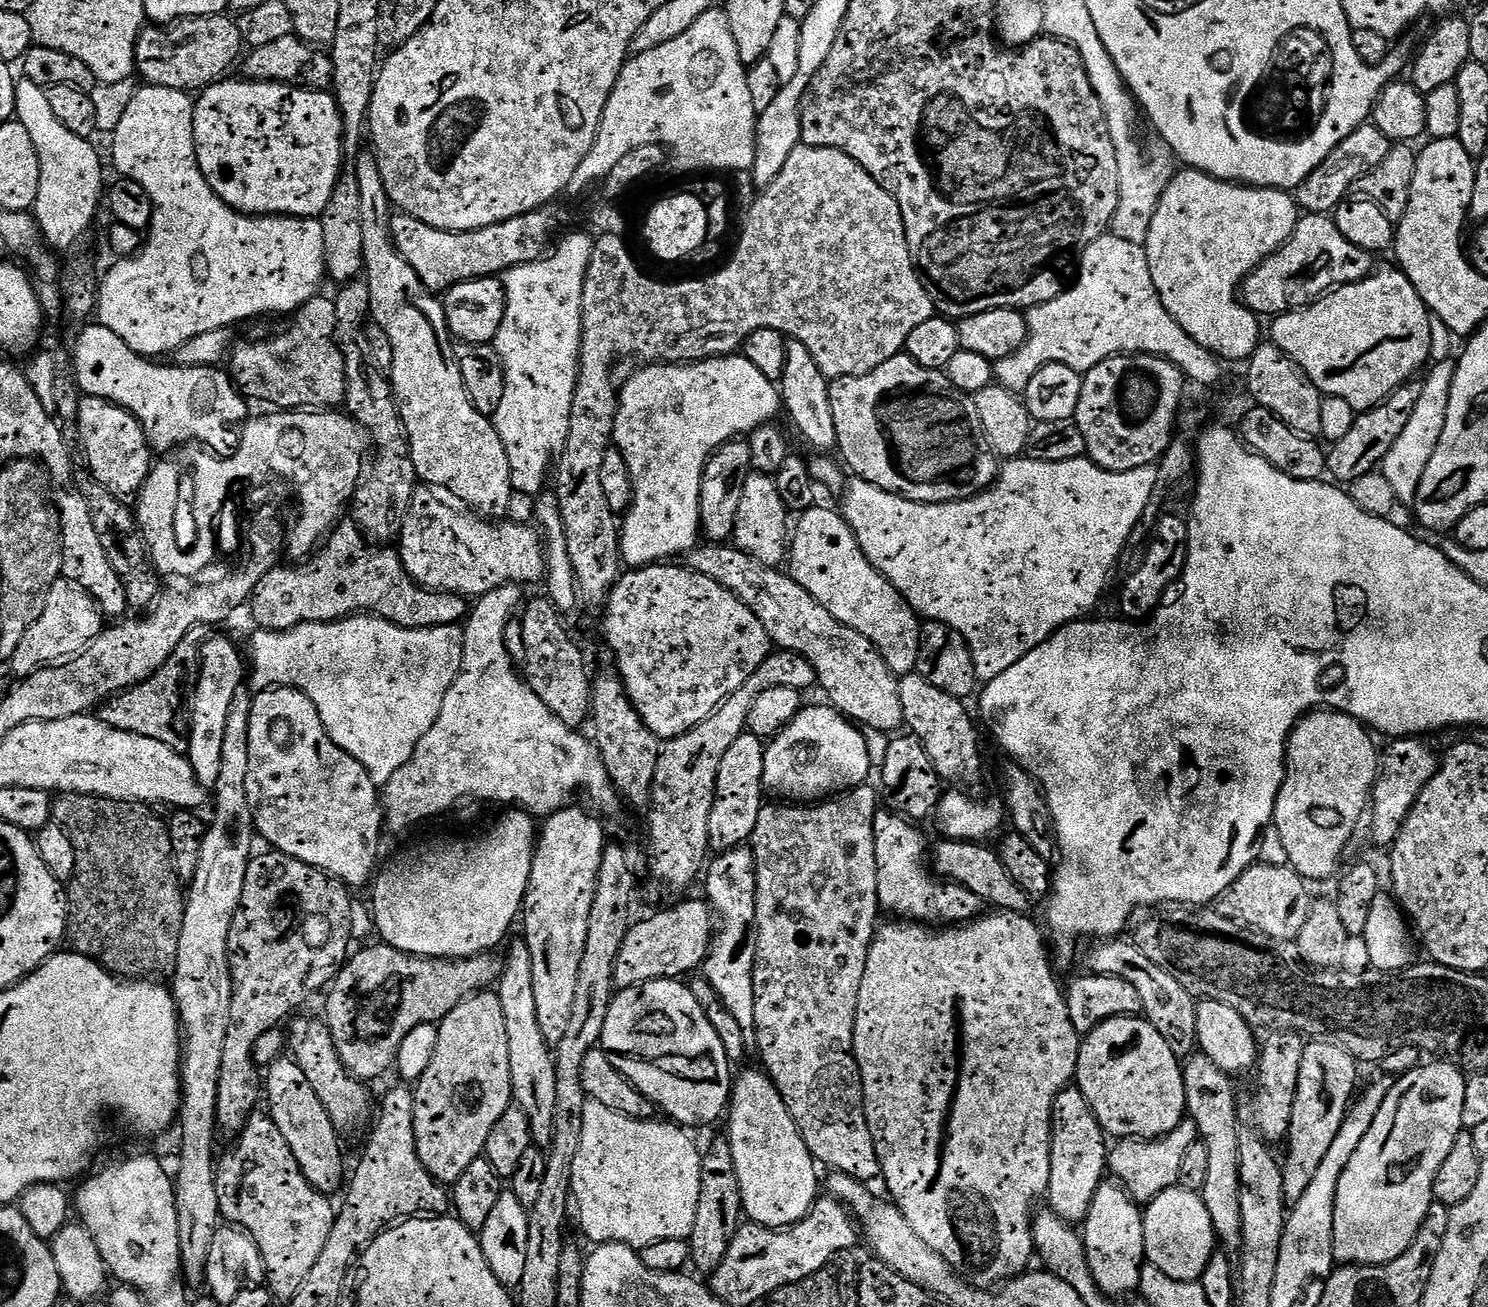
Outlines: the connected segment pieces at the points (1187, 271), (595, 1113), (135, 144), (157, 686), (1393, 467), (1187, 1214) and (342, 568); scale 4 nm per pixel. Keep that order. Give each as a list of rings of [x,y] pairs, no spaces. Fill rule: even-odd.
[[[1180,171],[1173,175],[1166,186],[1162,202],[1158,202],[1154,222],[1150,222],[1146,245],[1150,278],[1154,278],[1158,298],[1162,306],[1170,310],[1170,318],[1174,318],[1174,322],[1178,322],[1178,326],[1182,326],[1182,330],[1186,330],[1186,334],[1198,342],[1198,346],[1206,346],[1206,350],[1224,362],[1247,361],[1262,342],[1261,321],[1255,312],[1244,305],[1238,293],[1246,277],[1292,237],[1302,215],[1301,209],[1295,195],[1283,188],[1254,188],[1227,180],[1216,180],[1205,172]]]
[[[588,1099],[582,1110],[582,1142],[578,1154],[574,1158],[574,1174],[572,1175],[572,1199],[574,1212],[580,1215],[580,1228],[584,1231],[585,1241],[593,1240],[593,1245],[625,1244],[634,1249],[642,1249],[650,1246],[650,1242],[662,1242],[666,1238],[678,1238],[687,1240],[688,1235],[694,1230],[694,1214],[698,1210],[698,1194],[700,1193],[700,1158],[701,1149],[696,1149],[696,1144],[687,1136],[683,1127],[672,1122],[659,1124],[659,1119],[635,1120],[629,1116],[618,1114],[614,1110],[606,1110],[602,1102],[594,1102]]]
[[[148,84],[147,86],[137,87],[136,93],[130,99],[130,104],[126,109],[126,114],[123,115],[121,122],[119,122],[115,132],[111,133],[110,140],[112,140],[112,160],[116,163],[116,168],[120,171],[121,177],[138,182],[138,186],[143,186],[146,189],[146,194],[150,194],[150,202],[154,202],[154,214],[152,215],[152,224],[146,230],[146,239],[143,241],[142,247],[135,256],[127,258],[120,258],[115,261],[116,265],[109,270],[108,273],[103,273],[100,281],[100,291],[96,302],[96,312],[98,313],[98,323],[106,326],[110,330],[114,330],[114,334],[118,334],[118,338],[122,338],[122,342],[126,342],[126,346],[130,346],[130,350],[137,352],[139,356],[147,356],[149,358],[164,358],[167,354],[175,353],[177,348],[181,348],[186,342],[190,342],[190,338],[198,338],[198,334],[207,334],[209,330],[218,330],[219,328],[232,328],[240,324],[243,320],[252,320],[255,316],[268,316],[271,312],[288,312],[287,314],[295,313],[296,309],[301,304],[305,304],[313,296],[321,291],[320,283],[326,280],[326,271],[324,266],[324,252],[323,252],[323,236],[322,226],[319,219],[316,218],[297,218],[295,216],[246,216],[242,212],[235,212],[231,206],[226,202],[222,202],[222,198],[218,198],[218,194],[214,194],[214,190],[206,182],[206,178],[202,174],[202,170],[198,166],[198,158],[196,157],[196,147],[194,146],[194,100],[189,93],[179,92],[173,88],[163,88],[157,84]]]
[[[207,627],[192,628],[182,638],[182,642],[176,648],[170,658],[152,676],[147,676],[140,684],[134,685],[129,691],[121,692],[115,699],[105,700],[98,709],[98,715],[102,722],[114,726],[118,730],[126,730],[134,734],[142,734],[142,738],[154,738],[154,742],[162,742],[170,746],[176,752],[187,753],[189,725],[176,724],[176,715],[180,707],[185,707],[186,696],[180,689],[180,683],[191,685],[200,674],[200,651],[204,641],[210,635]]]
[[[1451,359],[1438,361],[1433,363],[1427,372],[1428,377],[1423,377],[1422,394],[1418,397],[1418,406],[1414,406],[1410,423],[1402,429],[1398,442],[1390,446],[1390,454],[1386,454],[1382,465],[1384,476],[1390,482],[1401,505],[1411,505],[1415,501],[1418,486],[1422,482],[1422,474],[1426,474],[1426,466],[1430,463],[1430,458],[1434,458],[1438,438],[1442,438],[1442,430],[1446,426],[1446,406],[1450,402],[1450,386],[1452,376],[1456,373],[1456,364]]]
[[[1177,1186],[1158,1194],[1146,1205],[1144,1214],[1144,1259],[1170,1278],[1199,1281],[1212,1253],[1217,1251],[1215,1226],[1199,1191]]]
[[[344,522],[329,535],[318,554],[296,567],[300,569],[283,566],[270,569],[252,591],[250,609],[256,619],[255,627],[266,632],[285,632],[299,624],[329,624],[345,616],[371,614],[403,628],[433,628],[460,624],[467,617],[470,604],[465,597],[453,592],[434,592],[430,588],[423,588],[410,579],[395,547],[380,546],[377,552],[360,552],[360,540],[362,533],[355,523]]]

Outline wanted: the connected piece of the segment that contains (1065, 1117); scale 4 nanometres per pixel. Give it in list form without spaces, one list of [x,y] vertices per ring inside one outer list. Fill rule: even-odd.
[[[1069,1086],[1058,1094],[1052,1111],[1052,1153],[1050,1154],[1050,1182],[1046,1204],[1051,1211],[1060,1213],[1069,1224],[1079,1225],[1088,1216],[1090,1202],[1108,1172],[1110,1140],[1098,1122],[1086,1094]]]

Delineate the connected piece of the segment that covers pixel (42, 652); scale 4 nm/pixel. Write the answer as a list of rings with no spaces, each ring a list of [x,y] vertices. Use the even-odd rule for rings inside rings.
[[[59,579],[50,586],[50,595],[46,598],[46,610],[42,610],[42,618],[26,630],[22,642],[18,642],[18,650],[14,650],[10,668],[17,677],[23,678],[34,674],[40,668],[61,663],[71,657],[80,655],[93,640],[97,640],[106,620],[96,600],[78,582]]]

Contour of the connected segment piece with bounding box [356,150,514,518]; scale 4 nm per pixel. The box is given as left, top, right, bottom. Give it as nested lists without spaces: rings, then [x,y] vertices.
[[[361,151],[360,156],[356,160],[356,170],[359,185],[359,197],[361,197],[361,217],[363,229],[363,249],[364,249],[364,266],[363,275],[370,286],[370,302],[372,303],[372,320],[382,326],[382,330],[386,330],[386,338],[390,338],[390,346],[394,346],[394,362],[390,369],[390,379],[392,381],[392,389],[396,395],[396,405],[400,407],[400,417],[408,431],[408,444],[412,448],[412,461],[414,462],[414,470],[416,471],[417,481],[423,482],[425,485],[431,486],[437,490],[443,490],[445,493],[451,494],[461,505],[467,506],[471,511],[479,514],[484,518],[504,518],[508,512],[508,507],[512,504],[514,493],[512,491],[512,483],[510,482],[510,458],[506,458],[506,446],[502,446],[502,438],[498,438],[496,428],[492,424],[491,419],[482,414],[478,414],[478,410],[474,406],[474,402],[470,402],[466,386],[462,382],[462,370],[456,361],[456,349],[454,347],[454,337],[448,330],[446,322],[446,314],[444,313],[444,305],[441,297],[437,293],[430,291],[422,282],[422,278],[418,278],[418,274],[414,270],[414,266],[410,266],[410,262],[406,262],[406,258],[402,258],[402,254],[396,252],[394,246],[394,238],[392,237],[392,217],[394,215],[394,205],[388,199],[384,183],[382,182],[382,170],[378,170],[378,162],[375,155],[371,151]]]

